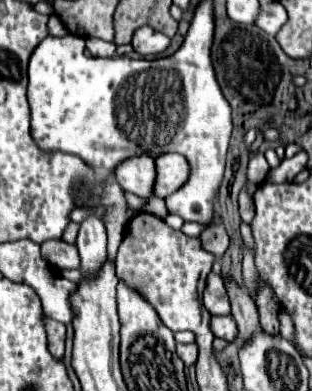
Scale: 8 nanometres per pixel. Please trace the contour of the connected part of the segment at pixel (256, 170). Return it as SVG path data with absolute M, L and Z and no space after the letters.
M259 151L259 153L255 153L255 155L251 157L251 161L248 162L247 179L250 182L260 184L265 181L267 173L269 173L269 165L267 165L263 153Z

